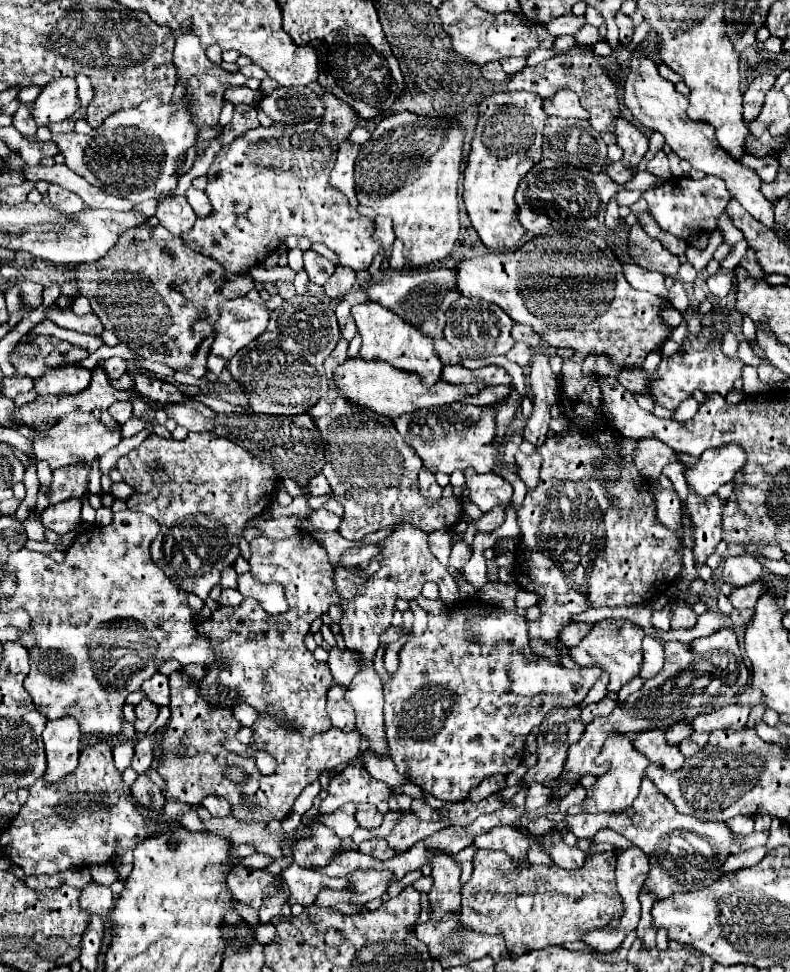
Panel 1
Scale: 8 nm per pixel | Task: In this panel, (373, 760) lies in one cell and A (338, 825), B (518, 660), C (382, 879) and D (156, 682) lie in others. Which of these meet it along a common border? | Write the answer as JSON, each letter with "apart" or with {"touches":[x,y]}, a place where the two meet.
{"A":"apart","B":{"touches":[403,776]},"C":"apart","D":"apart"}

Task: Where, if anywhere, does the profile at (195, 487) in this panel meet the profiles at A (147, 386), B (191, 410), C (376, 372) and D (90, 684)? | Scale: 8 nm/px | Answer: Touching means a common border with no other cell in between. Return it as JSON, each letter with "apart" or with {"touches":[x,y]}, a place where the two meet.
{"A":"apart","B":{"touches":[201,432]},"C":"apart","D":{"touches":[150,547]}}

